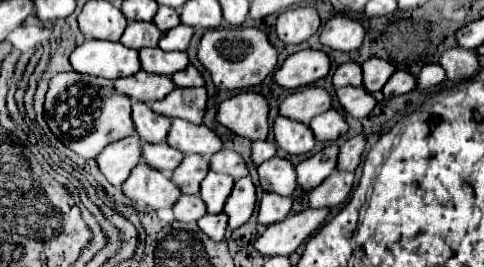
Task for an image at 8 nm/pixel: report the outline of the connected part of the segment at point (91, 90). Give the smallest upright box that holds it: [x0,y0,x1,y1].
[44,72,130,158]

